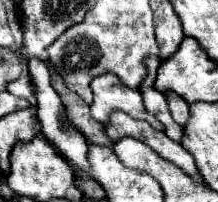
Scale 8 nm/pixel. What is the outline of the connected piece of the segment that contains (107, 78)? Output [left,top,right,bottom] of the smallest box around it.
[90,73,162,129]

